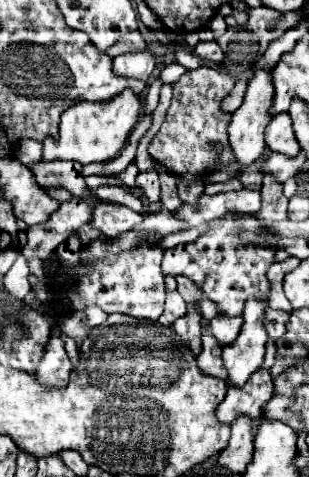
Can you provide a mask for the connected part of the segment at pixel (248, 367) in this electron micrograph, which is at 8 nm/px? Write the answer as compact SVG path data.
M248 299L244 309L244 325L236 343L222 349L222 361L228 369L230 387L242 387L264 361L264 345L268 335L262 321L266 307L268 305L258 299Z

